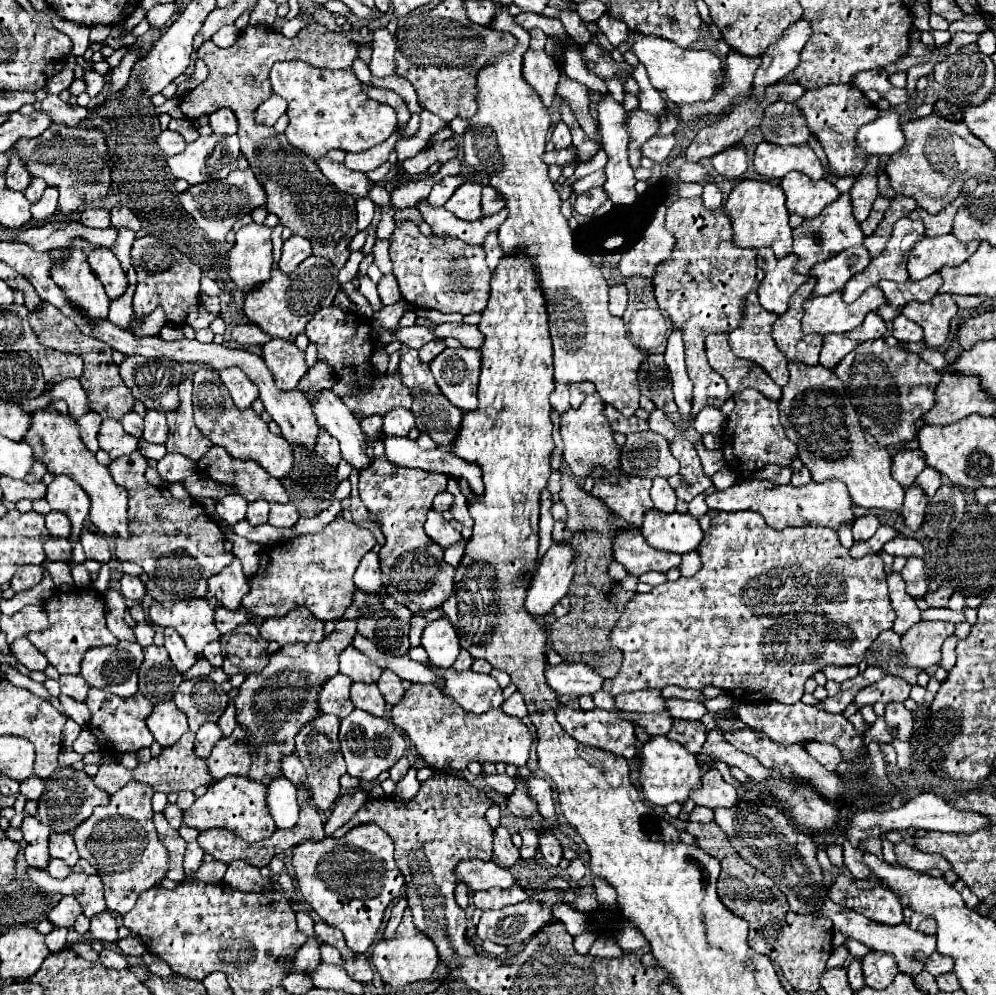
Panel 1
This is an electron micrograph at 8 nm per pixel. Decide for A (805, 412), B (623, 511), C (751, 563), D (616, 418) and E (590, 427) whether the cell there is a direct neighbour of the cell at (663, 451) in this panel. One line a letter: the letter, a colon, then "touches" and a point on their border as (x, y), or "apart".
A: apart
B: touches (636, 476)
C: apart
D: touches (637, 431)
E: touches (619, 461)

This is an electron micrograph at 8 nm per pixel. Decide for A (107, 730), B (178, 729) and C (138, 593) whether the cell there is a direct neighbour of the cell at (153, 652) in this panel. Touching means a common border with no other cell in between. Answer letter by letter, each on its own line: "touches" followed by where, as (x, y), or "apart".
A: touches (146, 697)
B: touches (162, 701)
C: apart

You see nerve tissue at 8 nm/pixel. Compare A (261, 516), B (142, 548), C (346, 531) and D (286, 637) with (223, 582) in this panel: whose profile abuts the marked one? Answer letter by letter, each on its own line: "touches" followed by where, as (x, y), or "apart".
A: apart
B: touches (215, 574)
C: touches (246, 593)
D: apart

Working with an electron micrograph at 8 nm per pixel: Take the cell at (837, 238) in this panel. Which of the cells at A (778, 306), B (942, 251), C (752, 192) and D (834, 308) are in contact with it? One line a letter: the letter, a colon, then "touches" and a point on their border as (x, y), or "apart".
A: touches (795, 264)
B: apart
C: touches (792, 241)
D: apart

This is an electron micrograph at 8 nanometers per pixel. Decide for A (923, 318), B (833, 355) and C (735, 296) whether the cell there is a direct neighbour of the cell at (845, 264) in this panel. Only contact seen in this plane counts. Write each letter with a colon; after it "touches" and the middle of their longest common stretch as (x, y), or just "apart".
A: apart
B: apart
C: apart

